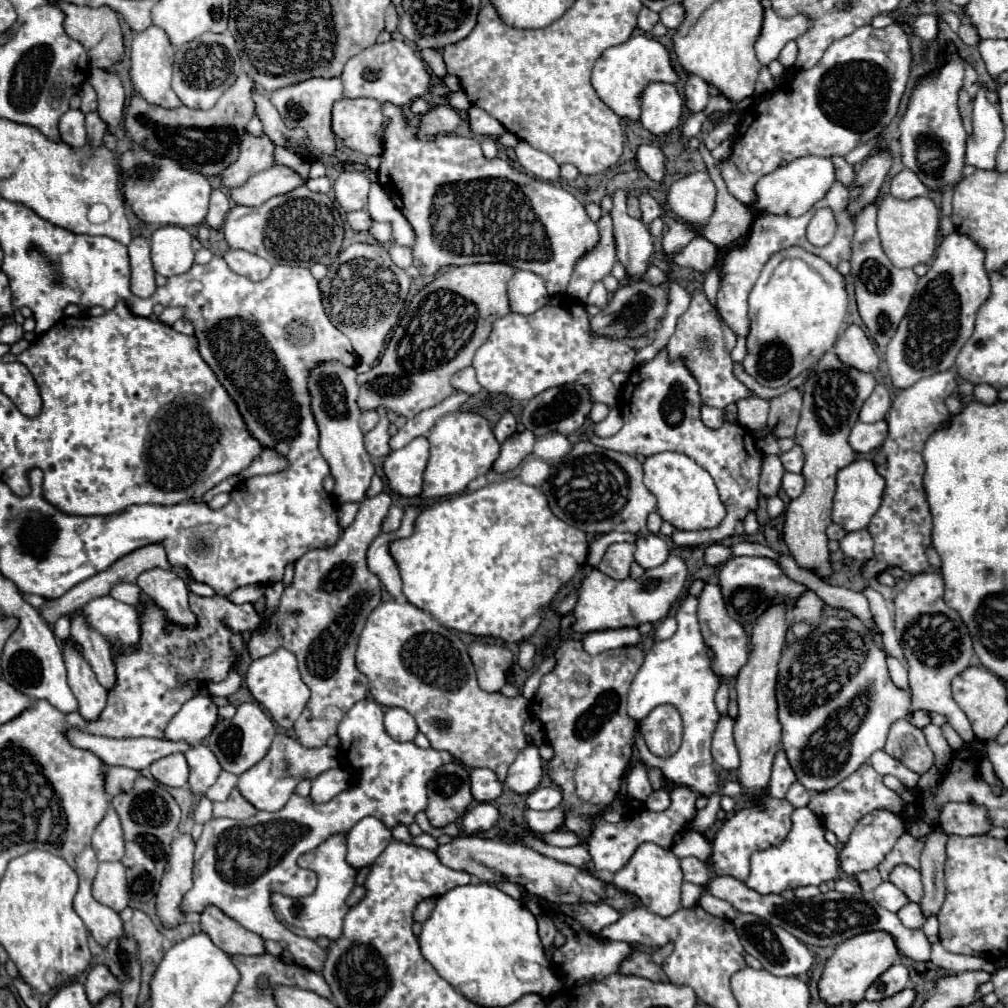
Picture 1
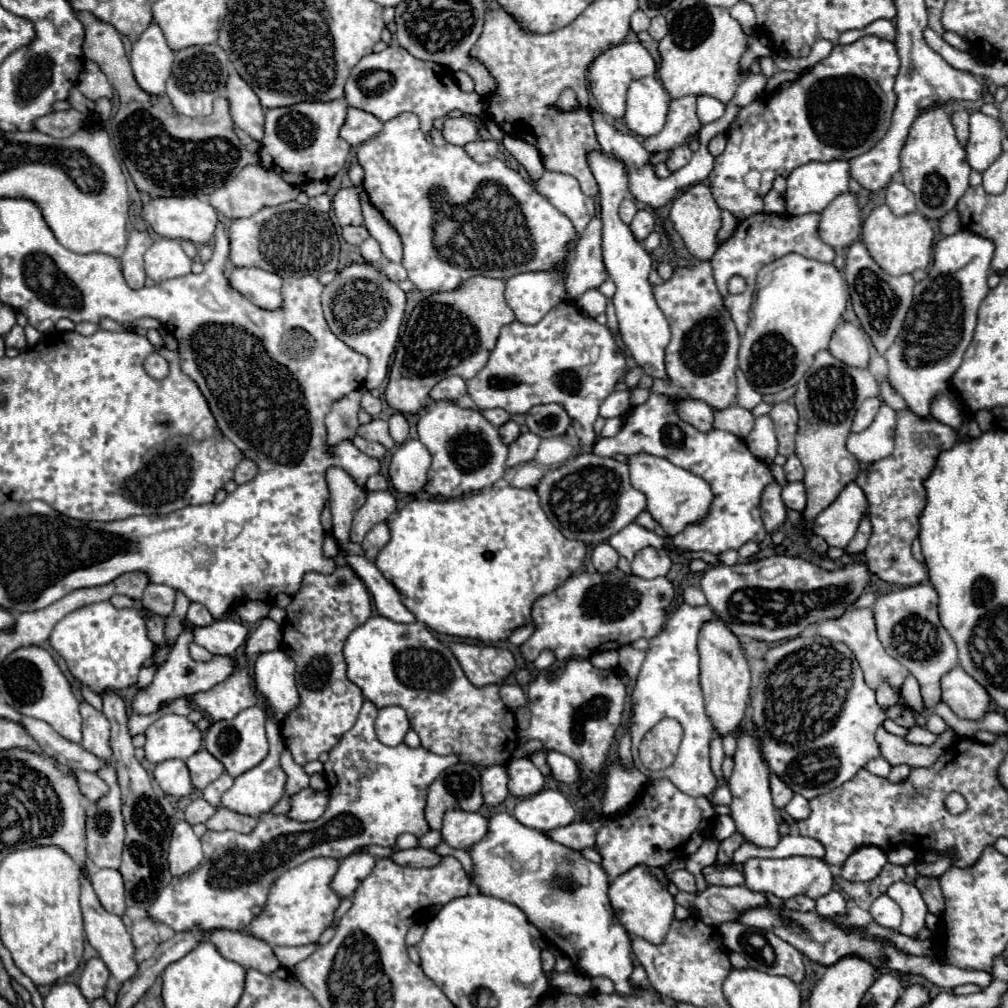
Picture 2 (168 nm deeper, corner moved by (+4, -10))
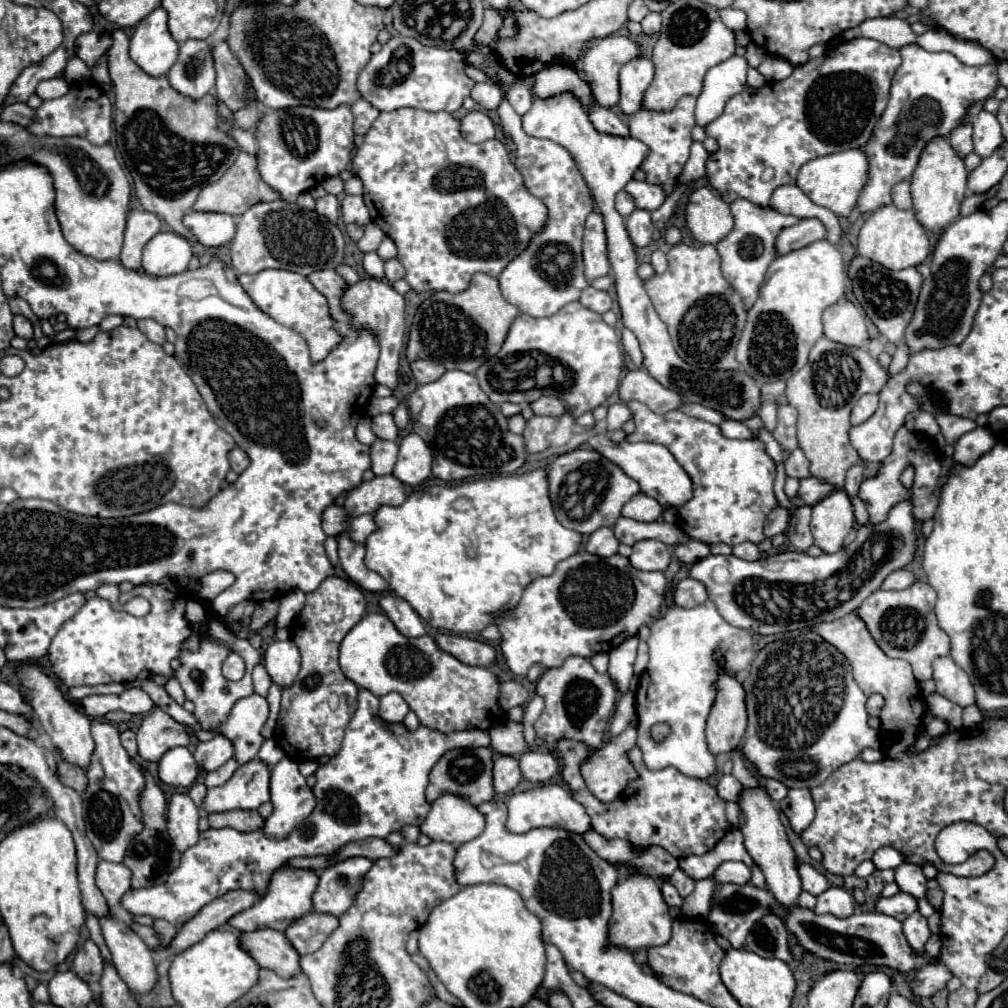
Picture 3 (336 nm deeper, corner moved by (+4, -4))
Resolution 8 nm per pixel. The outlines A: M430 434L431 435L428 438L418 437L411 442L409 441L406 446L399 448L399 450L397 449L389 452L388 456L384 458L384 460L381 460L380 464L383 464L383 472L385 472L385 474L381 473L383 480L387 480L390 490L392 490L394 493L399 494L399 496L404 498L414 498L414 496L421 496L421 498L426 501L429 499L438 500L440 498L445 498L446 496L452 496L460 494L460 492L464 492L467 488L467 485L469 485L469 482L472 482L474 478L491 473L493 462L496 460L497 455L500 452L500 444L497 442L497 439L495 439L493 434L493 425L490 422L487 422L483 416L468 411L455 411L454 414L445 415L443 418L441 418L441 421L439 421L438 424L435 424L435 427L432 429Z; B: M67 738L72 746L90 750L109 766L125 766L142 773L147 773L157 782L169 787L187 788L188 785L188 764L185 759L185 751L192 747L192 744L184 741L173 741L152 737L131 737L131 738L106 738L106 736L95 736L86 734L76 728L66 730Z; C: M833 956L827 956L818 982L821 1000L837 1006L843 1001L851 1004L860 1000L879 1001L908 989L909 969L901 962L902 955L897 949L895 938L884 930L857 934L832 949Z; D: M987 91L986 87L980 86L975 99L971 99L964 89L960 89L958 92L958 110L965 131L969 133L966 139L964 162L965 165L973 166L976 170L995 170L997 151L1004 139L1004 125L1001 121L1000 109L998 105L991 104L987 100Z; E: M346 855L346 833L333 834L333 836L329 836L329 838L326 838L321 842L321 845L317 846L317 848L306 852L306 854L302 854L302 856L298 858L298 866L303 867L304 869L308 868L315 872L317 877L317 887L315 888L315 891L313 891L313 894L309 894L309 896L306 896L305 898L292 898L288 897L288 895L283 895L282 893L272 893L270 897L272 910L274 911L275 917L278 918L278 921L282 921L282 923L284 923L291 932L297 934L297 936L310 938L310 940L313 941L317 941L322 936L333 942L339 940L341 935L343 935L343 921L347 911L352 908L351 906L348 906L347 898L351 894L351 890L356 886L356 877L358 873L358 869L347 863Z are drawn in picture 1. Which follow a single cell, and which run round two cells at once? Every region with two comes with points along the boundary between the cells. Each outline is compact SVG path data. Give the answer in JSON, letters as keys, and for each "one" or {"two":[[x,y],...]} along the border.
{"A":{"two":[[428,438],[429,454],[423,470],[420,495]]},"B":{"two":[[183,753],[173,752],[164,755],[157,759],[147,769],[147,772]]},"C":{"two":[[900,962],[893,963],[887,968],[865,990],[864,998]]},"D":{"two":[[972,99],[971,131],[969,134]]},"E":"one"}

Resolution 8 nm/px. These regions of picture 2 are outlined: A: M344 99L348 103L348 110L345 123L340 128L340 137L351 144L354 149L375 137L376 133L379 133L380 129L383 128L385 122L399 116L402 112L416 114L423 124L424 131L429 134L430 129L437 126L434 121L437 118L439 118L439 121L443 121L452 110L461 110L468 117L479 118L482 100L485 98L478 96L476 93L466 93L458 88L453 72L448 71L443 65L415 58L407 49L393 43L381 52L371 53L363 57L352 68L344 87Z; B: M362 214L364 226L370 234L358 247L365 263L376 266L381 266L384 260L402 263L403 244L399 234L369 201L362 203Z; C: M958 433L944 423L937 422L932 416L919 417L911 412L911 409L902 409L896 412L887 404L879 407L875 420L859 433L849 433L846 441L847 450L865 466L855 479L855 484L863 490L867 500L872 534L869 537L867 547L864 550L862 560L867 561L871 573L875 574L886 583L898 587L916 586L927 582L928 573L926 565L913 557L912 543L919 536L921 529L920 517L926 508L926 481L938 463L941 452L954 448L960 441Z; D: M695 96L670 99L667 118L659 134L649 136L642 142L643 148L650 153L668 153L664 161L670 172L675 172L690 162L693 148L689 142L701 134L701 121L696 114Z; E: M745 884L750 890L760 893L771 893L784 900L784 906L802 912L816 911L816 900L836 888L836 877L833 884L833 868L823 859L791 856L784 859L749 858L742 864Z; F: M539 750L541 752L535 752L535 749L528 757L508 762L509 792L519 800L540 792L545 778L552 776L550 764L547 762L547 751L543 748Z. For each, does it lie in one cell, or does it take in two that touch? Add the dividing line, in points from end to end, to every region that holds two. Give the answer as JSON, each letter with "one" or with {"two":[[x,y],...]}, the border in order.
{"A":{"two":[[348,107],[364,109],[372,113],[383,123]]},"B":{"two":[[370,237],[379,244],[383,260]]},"C":{"two":[[896,412],[893,450],[887,457],[876,459],[865,466]]},"D":"one","E":{"two":[[784,900],[793,895],[800,894],[808,895],[815,900]]},"F":{"two":[[528,757],[536,767],[546,776]]}}

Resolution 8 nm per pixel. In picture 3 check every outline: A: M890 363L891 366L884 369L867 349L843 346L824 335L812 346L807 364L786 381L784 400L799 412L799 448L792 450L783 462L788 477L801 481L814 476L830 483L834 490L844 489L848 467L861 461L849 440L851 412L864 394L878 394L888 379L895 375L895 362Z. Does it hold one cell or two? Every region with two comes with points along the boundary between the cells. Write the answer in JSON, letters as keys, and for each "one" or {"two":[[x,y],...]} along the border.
{"A":{"two":[[800,447],[809,462],[809,472],[811,475]]}}

